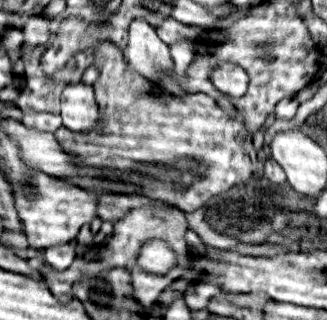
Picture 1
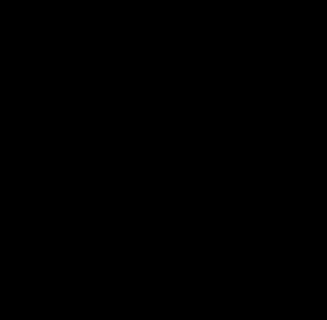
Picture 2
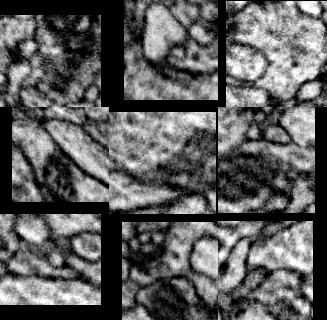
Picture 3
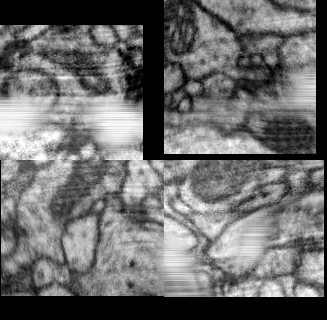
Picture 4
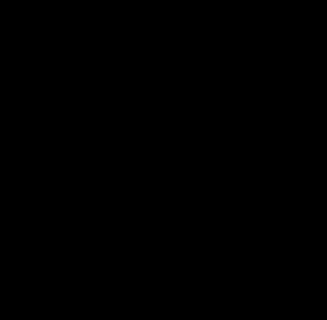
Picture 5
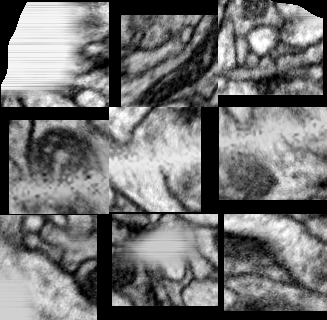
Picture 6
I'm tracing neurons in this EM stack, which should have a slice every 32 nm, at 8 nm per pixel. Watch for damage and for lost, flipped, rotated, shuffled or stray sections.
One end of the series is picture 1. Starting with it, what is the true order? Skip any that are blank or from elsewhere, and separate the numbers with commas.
1, 3, 4, 6

